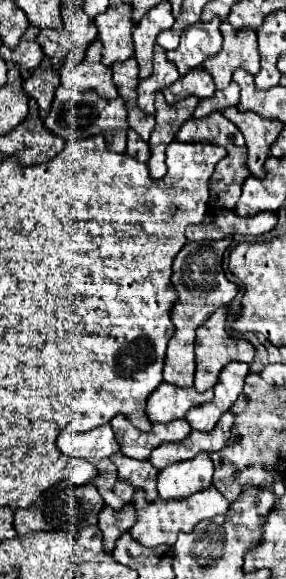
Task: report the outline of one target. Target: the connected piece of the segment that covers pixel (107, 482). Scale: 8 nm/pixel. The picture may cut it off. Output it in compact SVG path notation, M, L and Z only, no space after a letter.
M100 470L98 476L94 478L94 486L98 488L102 500L104 500L104 506L110 506L114 510L120 510L120 506L124 506L124 502L114 494L114 484L116 484L116 470Z

